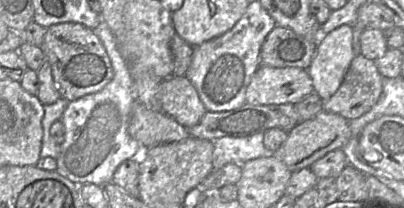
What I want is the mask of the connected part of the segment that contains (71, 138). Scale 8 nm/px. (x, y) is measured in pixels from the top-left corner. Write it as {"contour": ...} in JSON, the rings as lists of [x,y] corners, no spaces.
{"contour":[[[103,24],[96,31],[111,60],[114,76],[100,92],[70,101],[60,122],[64,126],[64,140],[56,158],[56,172],[77,185],[95,184],[104,186],[112,182],[116,169],[124,161],[140,160],[145,147],[128,132],[131,111],[135,102],[134,79],[129,66],[118,48],[113,34]]]}

